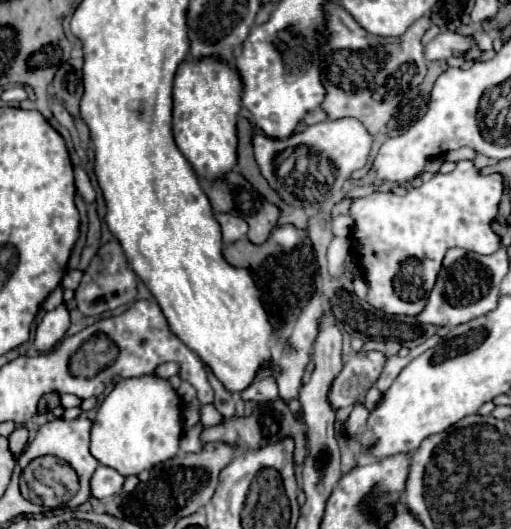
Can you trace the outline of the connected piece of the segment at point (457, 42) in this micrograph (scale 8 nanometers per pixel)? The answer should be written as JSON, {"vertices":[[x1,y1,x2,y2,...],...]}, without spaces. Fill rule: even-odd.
{"vertices":[[444,30,440,35,436,35,426,47,424,47,424,57,426,61,436,61,436,59,448,59,448,57,458,57,470,49,470,37,462,37,458,33]]}

